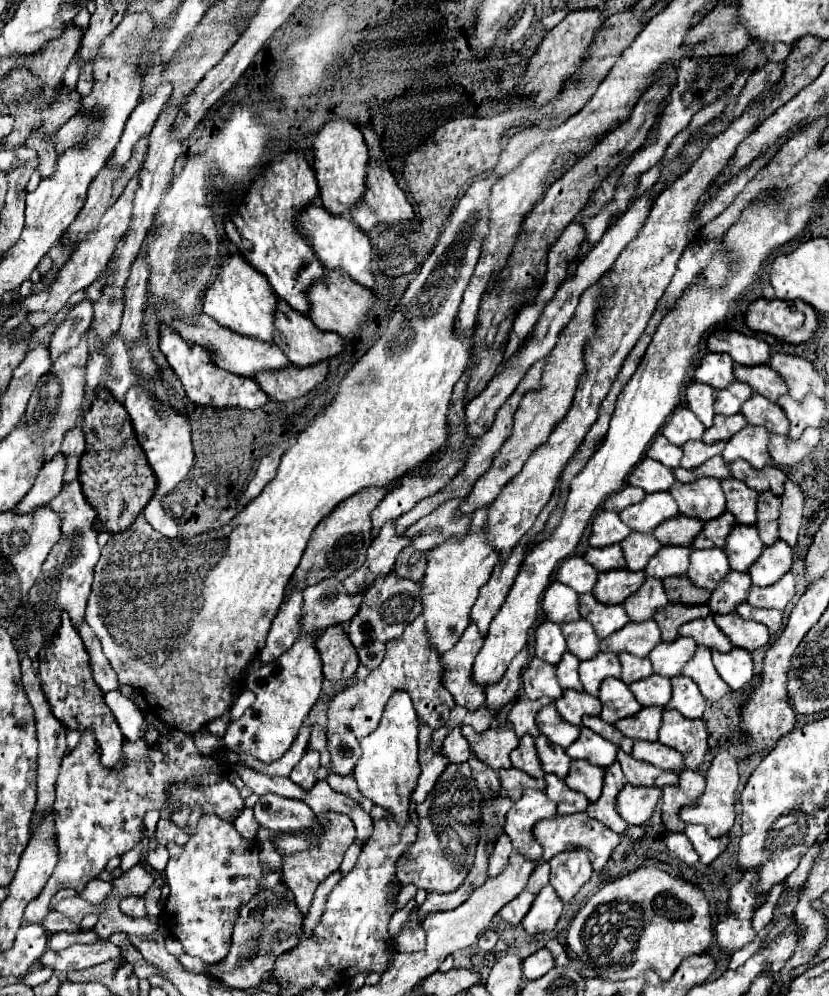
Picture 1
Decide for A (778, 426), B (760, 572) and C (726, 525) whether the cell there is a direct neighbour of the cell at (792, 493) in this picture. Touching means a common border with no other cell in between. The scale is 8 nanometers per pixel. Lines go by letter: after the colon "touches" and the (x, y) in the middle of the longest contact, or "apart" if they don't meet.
A: apart
B: touches (786, 542)
C: apart

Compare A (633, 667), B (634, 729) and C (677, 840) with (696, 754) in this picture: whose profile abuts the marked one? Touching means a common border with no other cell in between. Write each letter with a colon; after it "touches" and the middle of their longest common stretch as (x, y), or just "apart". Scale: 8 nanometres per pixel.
A: apart
B: touches (660, 725)
C: apart

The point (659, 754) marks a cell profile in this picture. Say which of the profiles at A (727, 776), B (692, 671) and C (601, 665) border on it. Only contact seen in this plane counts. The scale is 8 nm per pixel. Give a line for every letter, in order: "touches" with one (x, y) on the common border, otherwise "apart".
A: apart
B: apart
C: apart

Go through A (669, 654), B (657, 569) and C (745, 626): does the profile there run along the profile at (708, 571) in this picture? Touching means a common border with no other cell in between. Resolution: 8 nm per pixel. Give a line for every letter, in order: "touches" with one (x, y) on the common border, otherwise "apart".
A: apart
B: touches (689, 561)
C: apart

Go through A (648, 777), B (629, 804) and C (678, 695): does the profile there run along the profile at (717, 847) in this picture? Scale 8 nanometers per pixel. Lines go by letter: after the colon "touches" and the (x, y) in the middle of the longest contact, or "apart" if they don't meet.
A: apart
B: apart
C: apart

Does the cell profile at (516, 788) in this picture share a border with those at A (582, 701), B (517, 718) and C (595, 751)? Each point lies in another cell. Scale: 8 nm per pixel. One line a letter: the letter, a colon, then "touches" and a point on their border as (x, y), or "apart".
A: apart
B: apart
C: apart

